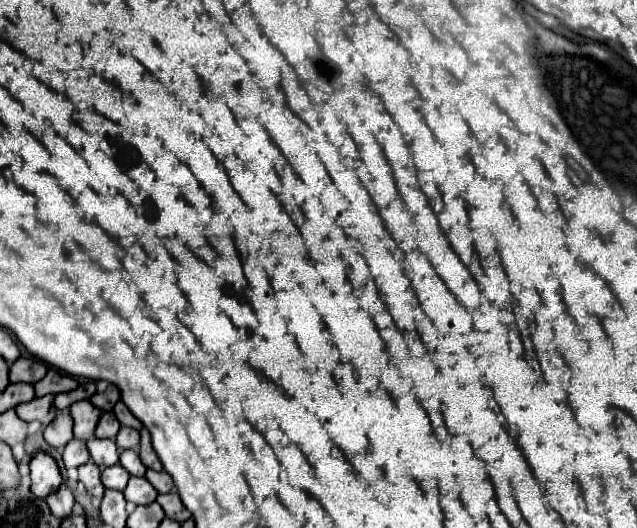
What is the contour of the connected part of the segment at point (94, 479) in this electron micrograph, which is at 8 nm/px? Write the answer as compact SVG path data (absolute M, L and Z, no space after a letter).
M87 461L83 467L79 467L79 481L93 497L99 497L99 499L103 497L105 487L101 483L101 469L93 461Z

